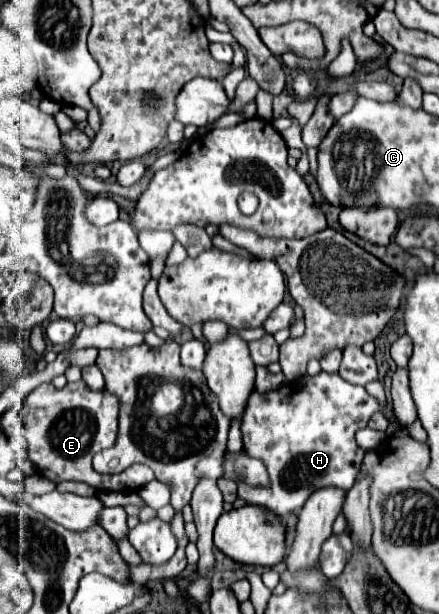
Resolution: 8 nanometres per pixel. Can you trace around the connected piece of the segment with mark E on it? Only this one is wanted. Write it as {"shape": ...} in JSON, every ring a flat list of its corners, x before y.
{"shape":[[83,380,69,382,57,390,51,382,37,386,23,404,25,438,29,442,29,458,39,474,53,482,79,480,97,490,133,492,155,478,153,470,145,464,133,464,119,474,99,474,93,470,91,460,99,450,113,446,117,438,119,402,117,396,105,390,91,390]]}

